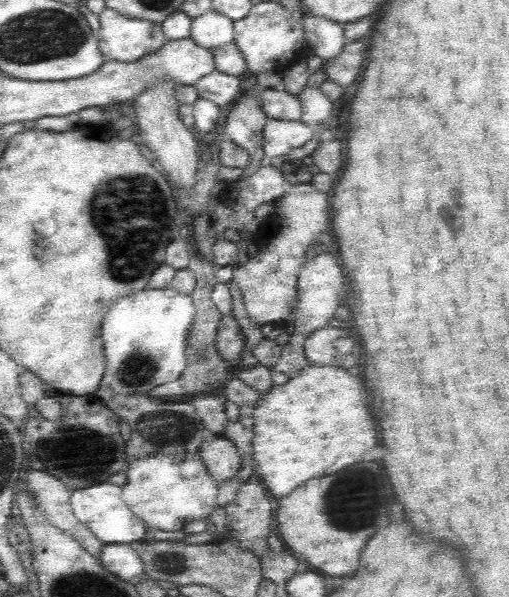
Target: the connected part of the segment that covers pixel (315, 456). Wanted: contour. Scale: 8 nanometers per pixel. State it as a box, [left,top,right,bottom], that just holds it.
[252,367,377,497]

